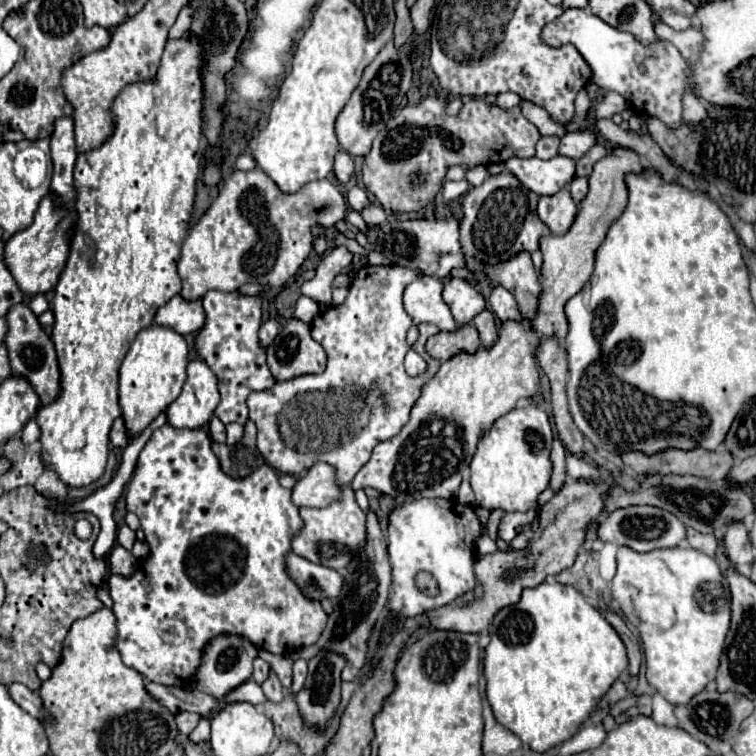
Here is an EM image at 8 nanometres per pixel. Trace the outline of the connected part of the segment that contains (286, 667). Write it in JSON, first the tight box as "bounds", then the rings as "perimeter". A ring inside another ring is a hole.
{"bounds":[259,651,293,689],"perimeter":[[[261,651],[259,655],[271,665],[271,669],[273,669],[275,675],[279,677],[281,685],[283,685],[285,689],[291,689],[291,667],[293,667],[293,661],[291,661],[287,655],[273,655],[273,653],[269,653],[269,651]]]}

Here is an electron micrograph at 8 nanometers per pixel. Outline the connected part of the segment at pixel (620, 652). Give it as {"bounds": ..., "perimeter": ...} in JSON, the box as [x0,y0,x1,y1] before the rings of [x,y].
{"bounds":[485,583,627,751],"perimeter":[[[541,583],[533,589],[525,589],[521,601],[517,603],[515,609],[501,609],[495,619],[493,619],[493,629],[491,629],[491,643],[487,645],[487,655],[485,655],[485,677],[487,677],[487,701],[493,707],[495,719],[513,731],[523,743],[527,743],[533,751],[547,751],[567,739],[573,737],[573,733],[579,729],[579,725],[589,717],[589,713],[595,709],[599,699],[609,691],[609,687],[617,681],[617,677],[627,669],[627,653],[621,637],[617,631],[611,627],[611,623],[593,607],[587,603],[587,599],[571,585],[561,585],[561,583]]]}

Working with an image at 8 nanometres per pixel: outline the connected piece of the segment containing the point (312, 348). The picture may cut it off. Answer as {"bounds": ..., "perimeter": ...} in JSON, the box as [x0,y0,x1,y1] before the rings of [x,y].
{"bounds":[267,319,327,381],"perimeter":[[[289,319],[267,347],[267,365],[277,381],[287,381],[307,373],[323,373],[327,355],[311,337],[309,325],[299,319]]]}

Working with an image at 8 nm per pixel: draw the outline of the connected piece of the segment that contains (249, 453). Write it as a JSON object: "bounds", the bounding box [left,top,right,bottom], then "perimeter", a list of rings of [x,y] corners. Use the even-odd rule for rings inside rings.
{"bounds":[213,425,265,479],"perimeter":[[[247,425],[245,435],[237,445],[213,443],[213,453],[219,457],[223,471],[233,479],[247,477],[265,463],[255,447],[255,431],[247,431]]]}

